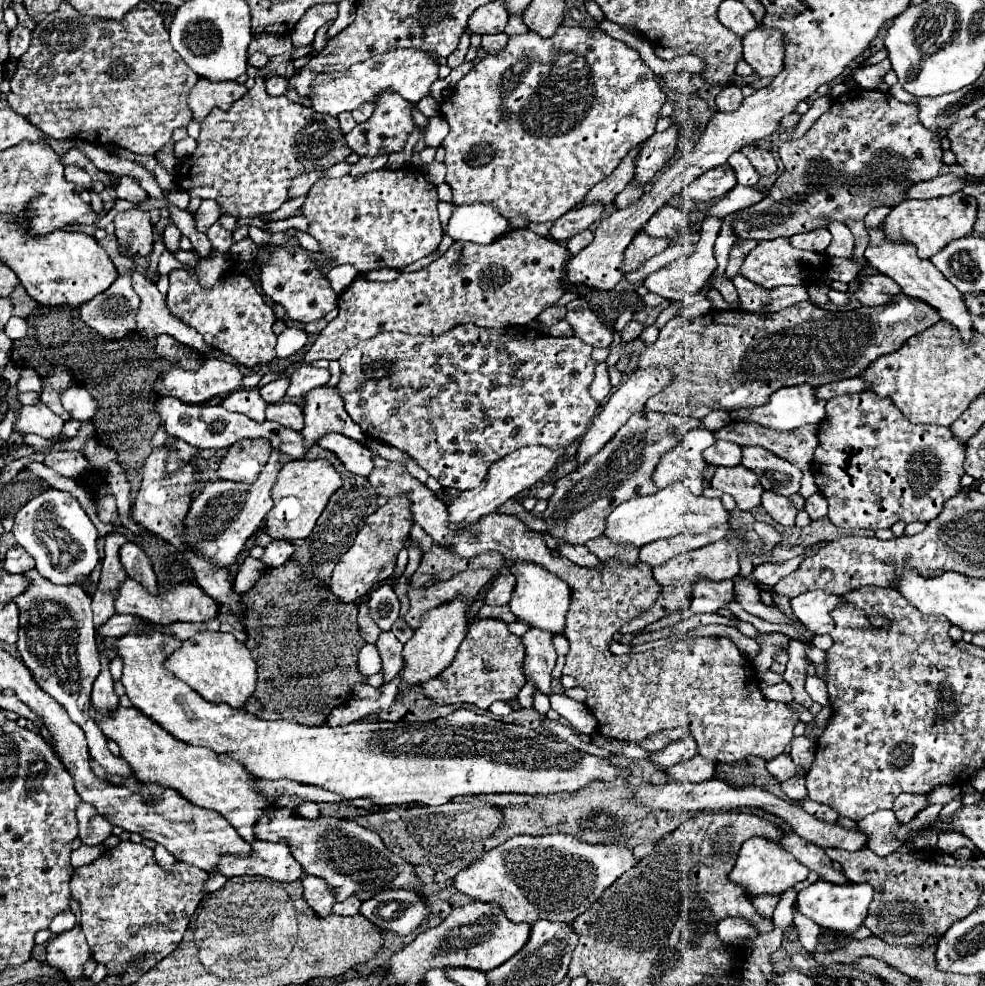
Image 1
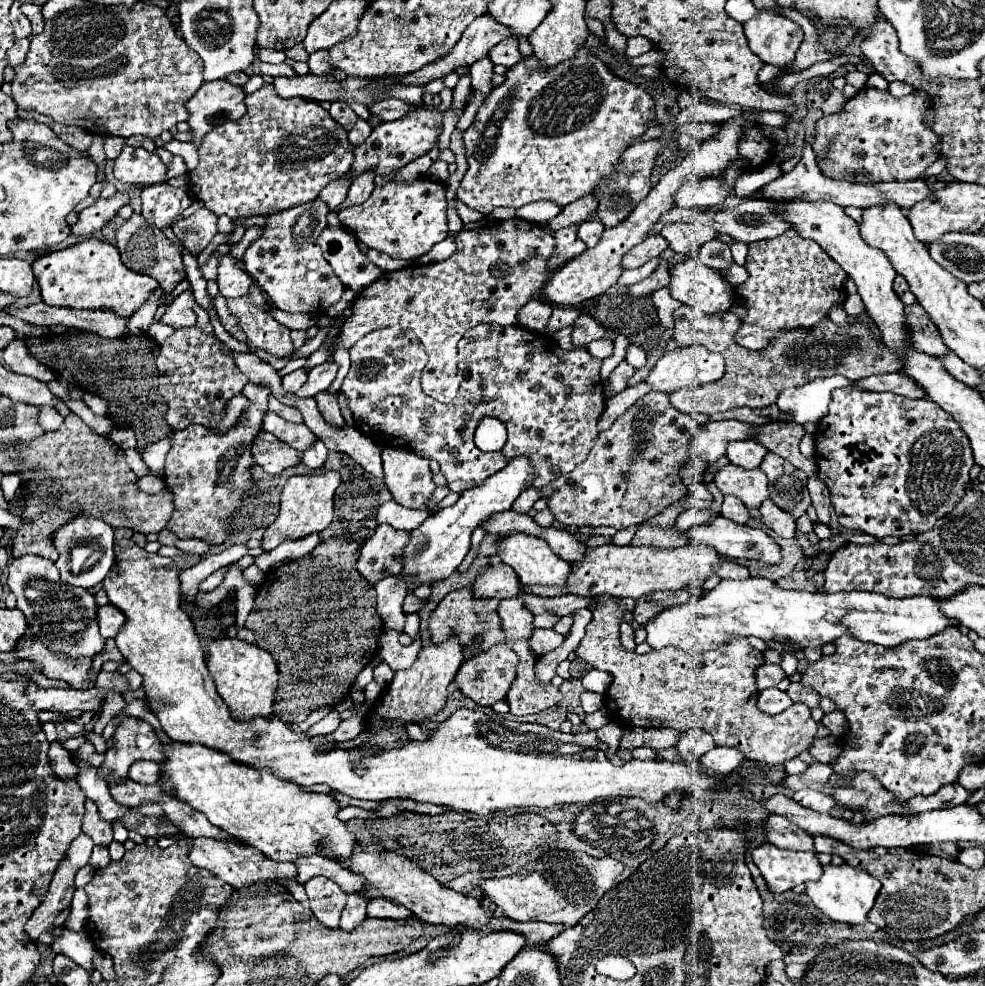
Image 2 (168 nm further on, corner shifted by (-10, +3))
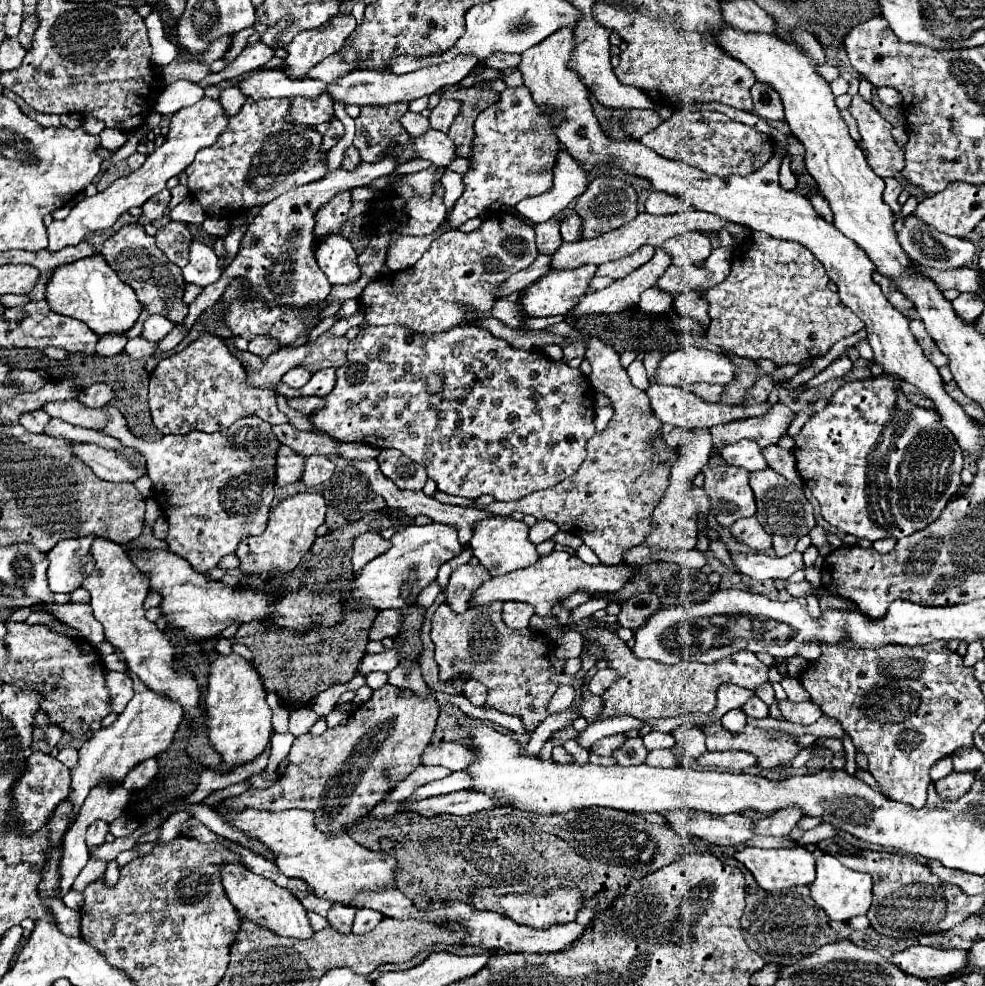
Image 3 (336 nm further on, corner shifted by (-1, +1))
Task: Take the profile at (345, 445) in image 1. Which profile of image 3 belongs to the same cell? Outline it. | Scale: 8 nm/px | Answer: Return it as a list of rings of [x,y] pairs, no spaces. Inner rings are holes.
[[[301,396],[301,398],[287,398],[287,404],[293,410],[299,410],[301,414],[311,414],[315,410],[319,410],[319,406],[323,406],[323,398],[315,398],[315,396]]]

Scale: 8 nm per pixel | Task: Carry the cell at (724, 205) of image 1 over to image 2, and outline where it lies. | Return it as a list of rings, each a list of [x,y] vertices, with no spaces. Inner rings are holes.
[[[804,142],[802,146],[802,158],[796,164],[796,168],[788,174],[782,174],[780,178],[764,184],[756,196],[766,200],[792,200],[792,198],[804,198],[804,200],[826,200],[834,202],[842,208],[856,206],[856,208],[870,208],[878,204],[898,204],[900,208],[912,208],[916,202],[924,200],[930,194],[930,184],[926,180],[912,180],[912,182],[878,182],[878,184],[848,184],[842,180],[828,180],[816,164],[816,154],[812,148]]]

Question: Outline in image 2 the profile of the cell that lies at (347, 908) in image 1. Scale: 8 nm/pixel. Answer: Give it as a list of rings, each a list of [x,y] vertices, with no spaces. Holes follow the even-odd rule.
[[[348,894],[348,902],[342,910],[342,920],[340,920],[340,928],[342,930],[352,930],[356,928],[364,918],[366,918],[366,906],[368,906],[368,898],[360,896],[360,894]]]

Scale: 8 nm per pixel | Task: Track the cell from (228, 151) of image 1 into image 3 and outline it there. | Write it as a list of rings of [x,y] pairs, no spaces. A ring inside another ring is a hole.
[[[247,98],[241,112],[229,120],[217,142],[195,156],[193,164],[185,170],[187,186],[205,214],[231,218],[235,210],[265,206],[277,196],[325,176],[325,156],[319,154],[321,134],[291,122],[287,118],[289,106],[287,98]]]

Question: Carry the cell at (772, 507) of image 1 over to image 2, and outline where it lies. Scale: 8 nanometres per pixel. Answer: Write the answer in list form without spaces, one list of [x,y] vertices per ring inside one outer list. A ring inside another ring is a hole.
[[[770,498],[764,500],[764,504],[760,506],[760,520],[782,538],[792,538],[796,534],[794,514],[778,508]]]

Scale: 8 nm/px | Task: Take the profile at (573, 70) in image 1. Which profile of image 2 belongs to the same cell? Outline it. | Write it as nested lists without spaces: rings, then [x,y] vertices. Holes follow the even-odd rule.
[[[584,44],[572,60],[564,60],[554,68],[540,68],[540,60],[532,54],[520,58],[504,76],[506,80],[486,96],[472,126],[464,132],[468,170],[460,182],[458,200],[482,214],[498,206],[520,208],[536,200],[550,200],[564,208],[592,194],[604,178],[618,172],[622,152],[640,138],[656,118],[650,90],[616,76]],[[506,100],[510,100],[510,104],[502,110]],[[494,124],[496,128],[492,128]]]

